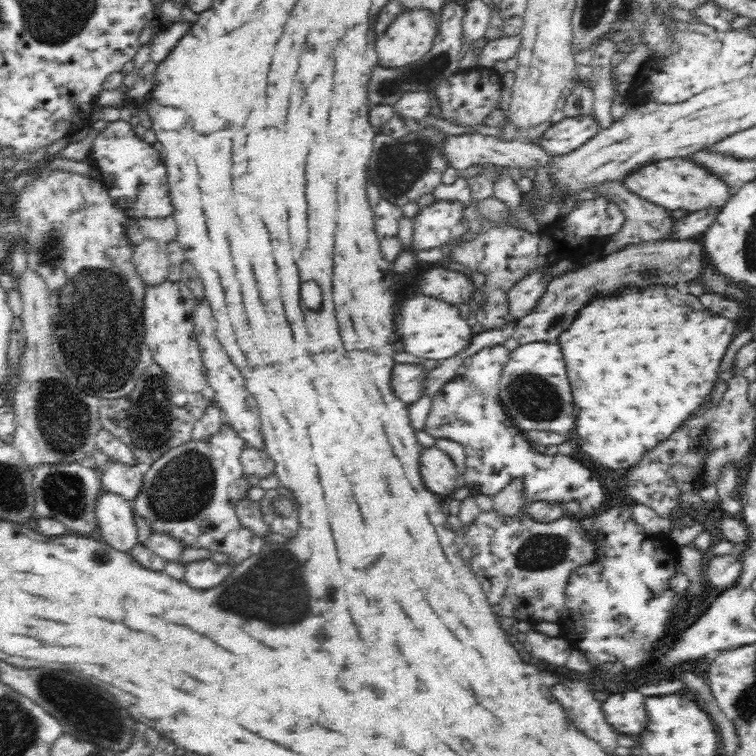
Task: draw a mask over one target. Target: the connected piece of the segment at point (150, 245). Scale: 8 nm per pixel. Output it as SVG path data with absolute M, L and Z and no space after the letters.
M154 239L134 244L133 265L136 267L142 282L148 287L157 287L168 280L166 260L154 260L158 256L160 242Z

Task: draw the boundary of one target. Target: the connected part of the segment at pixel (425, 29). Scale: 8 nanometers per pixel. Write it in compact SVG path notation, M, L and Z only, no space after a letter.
M424 9L404 10L398 15L397 20L376 40L375 50L379 66L383 68L406 68L410 64L418 64L428 52L431 51L434 40L439 32L438 16Z

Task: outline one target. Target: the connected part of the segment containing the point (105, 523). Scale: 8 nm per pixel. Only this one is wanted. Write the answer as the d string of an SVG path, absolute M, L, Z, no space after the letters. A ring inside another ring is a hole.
M102 490L95 503L96 536L119 552L128 553L137 543L137 527L130 502Z

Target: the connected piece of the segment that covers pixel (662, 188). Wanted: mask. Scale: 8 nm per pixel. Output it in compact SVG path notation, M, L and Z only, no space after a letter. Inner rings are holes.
M674 157L648 164L638 168L638 172L632 172L622 182L625 187L640 198L664 207L669 212L678 214L690 214L706 209L721 210L729 202L735 193L733 188L712 173L706 166L685 157Z

